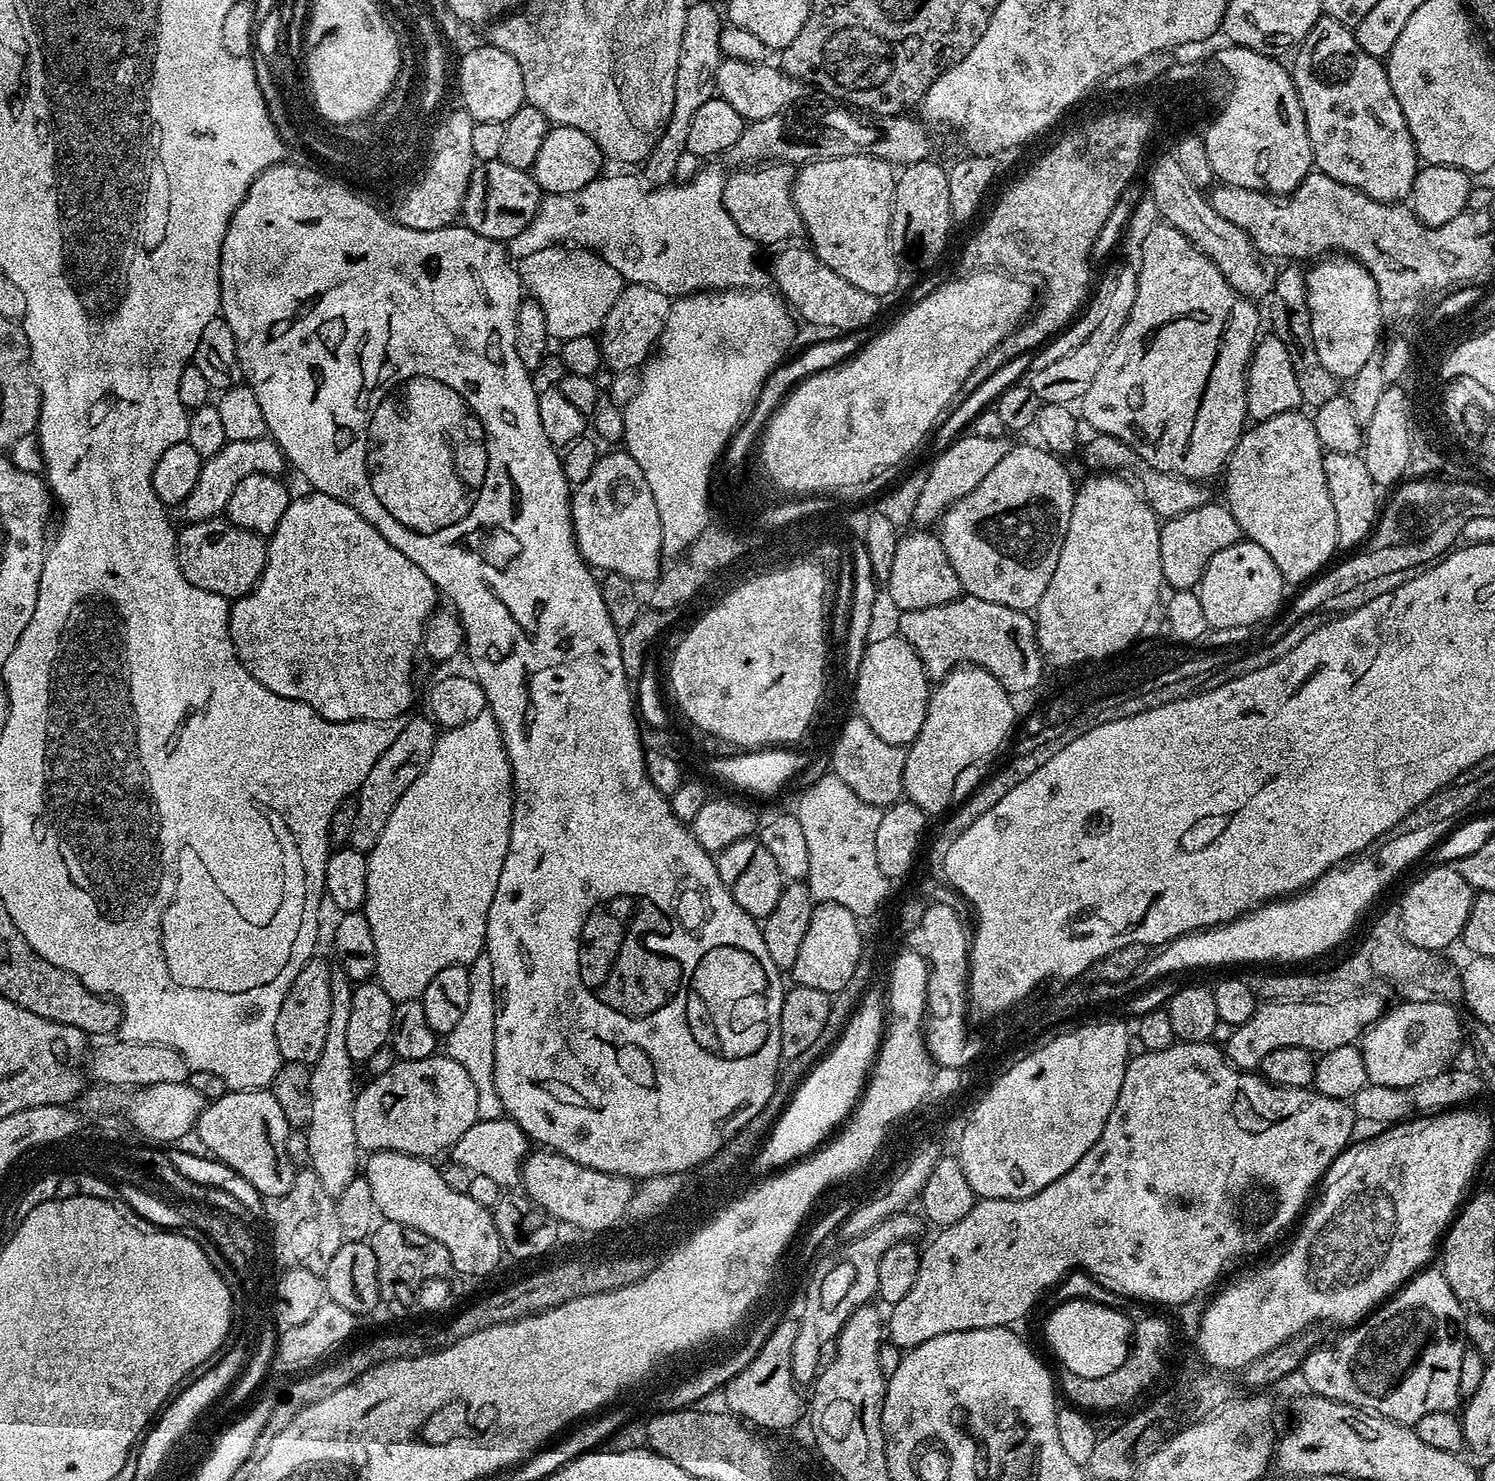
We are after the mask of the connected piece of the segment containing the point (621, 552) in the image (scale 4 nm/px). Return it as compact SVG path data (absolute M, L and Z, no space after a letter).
M627 451L601 455L590 476L571 493L572 534L584 560L601 573L624 575L633 582L646 582L656 572L661 526L654 494L646 486L638 462Z

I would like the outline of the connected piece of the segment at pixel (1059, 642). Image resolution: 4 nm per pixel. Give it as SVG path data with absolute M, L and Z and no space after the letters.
M1092 474L1092 477L1076 490L1076 501L1070 514L1070 526L1066 530L1066 538L1062 542L1062 554L1058 554L1058 567L1054 570L1054 578L1050 578L1050 586L1046 586L1046 594L1042 594L1042 602L1034 610L1036 622L1036 641L1040 643L1040 651L1044 653L1049 665L1057 664L1060 668L1072 668L1075 664L1084 664L1087 660L1107 661L1127 653L1141 639L1140 631L1148 624L1152 616L1152 607L1160 596L1160 588L1164 584L1162 574L1162 554L1160 553L1160 530L1162 524L1156 512L1144 501L1143 496L1123 475Z

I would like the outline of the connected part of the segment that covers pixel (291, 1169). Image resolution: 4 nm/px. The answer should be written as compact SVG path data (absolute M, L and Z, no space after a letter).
M271 1091L223 1093L216 1101L205 1103L204 1113L196 1123L195 1135L209 1148L215 1159L232 1167L250 1182L264 1198L279 1198L288 1193L298 1171L286 1154L286 1138L290 1125L282 1106Z

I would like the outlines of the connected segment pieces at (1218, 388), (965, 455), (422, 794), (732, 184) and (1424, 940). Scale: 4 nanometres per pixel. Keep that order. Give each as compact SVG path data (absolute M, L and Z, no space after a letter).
M1163 222L1157 223L1157 225L1157 228L1152 228L1148 233L1145 234L1144 241L1142 241L1140 244L1140 264L1138 263L1138 271L1136 273L1136 277L1138 278L1138 298L1134 298L1134 310L1130 310L1130 318L1128 321L1126 321L1126 323L1124 323L1120 333L1116 335L1116 341L1112 343L1108 353L1105 354L1102 366L1098 366L1098 374L1094 374L1094 382L1090 382L1090 386L1087 388L1087 390L1085 390L1084 395L1080 397L1078 401L1078 407L1080 407L1081 413L1079 412L1079 415L1082 417L1082 420L1082 415L1084 415L1085 422L1088 423L1090 427L1096 428L1092 430L1095 430L1097 433L1106 436L1113 436L1114 438L1121 440L1121 442L1124 444L1131 446L1132 449L1134 449L1136 453L1143 458L1143 460L1150 462L1150 466L1154 466L1163 472L1176 472L1178 475L1185 476L1191 480L1207 481L1209 479L1208 476L1214 475L1216 471L1217 475L1217 473L1219 473L1221 469L1227 465L1228 457L1231 456L1236 443L1240 441L1240 435L1242 435L1242 433L1246 430L1246 425L1250 420L1248 407L1246 406L1246 382L1248 381L1248 364L1250 361L1252 361L1252 350L1256 346L1258 333L1261 331L1259 328L1260 316L1262 320L1262 312L1261 309L1259 312L1259 310L1252 305L1255 303L1253 303L1249 297L1244 296L1240 292L1236 292L1235 289L1232 288L1227 278L1224 277L1224 275L1218 270L1218 266L1214 266L1214 262L1210 262L1208 255L1200 251L1200 249L1197 248L1195 244L1192 244L1187 237L1183 236L1178 229L1172 228L1169 224L1165 224Z
M965 434L961 440L954 441L933 462L932 469L927 469L922 494L918 497L911 519L920 523L917 524L920 526L935 525L944 515L944 509L957 496L965 496L967 492L974 490L974 486L978 486L978 482L982 482L982 478L986 478L986 474L990 474L990 470L994 470L994 466L998 466L998 462L1002 462L1002 458L1006 458L1006 454L1014 446L1013 441L1008 441L1008 439L1007 435L998 438L978 438Z
M491 712L441 731L433 756L398 799L377 844L367 853L366 902L362 911L366 922L370 922L370 934L374 934L374 980L393 1002L420 1000L438 970L455 964L470 965L485 951L486 918L490 902L494 902L494 890L498 890L502 862L506 862L511 825L512 767Z
M768 162L763 166L744 166L733 172L736 173L724 181L722 202L726 206L726 214L734 218L734 226L738 226L746 238L760 246L780 246L791 241L788 240L791 236L801 235L800 215L792 197L792 182L797 173L793 165Z
M1455 867L1432 868L1425 876L1420 876L1404 892L1398 901L1400 909L1400 929L1410 943L1428 952L1439 953L1440 948L1448 948L1461 939L1466 922L1470 918L1470 906L1474 890L1456 872Z

